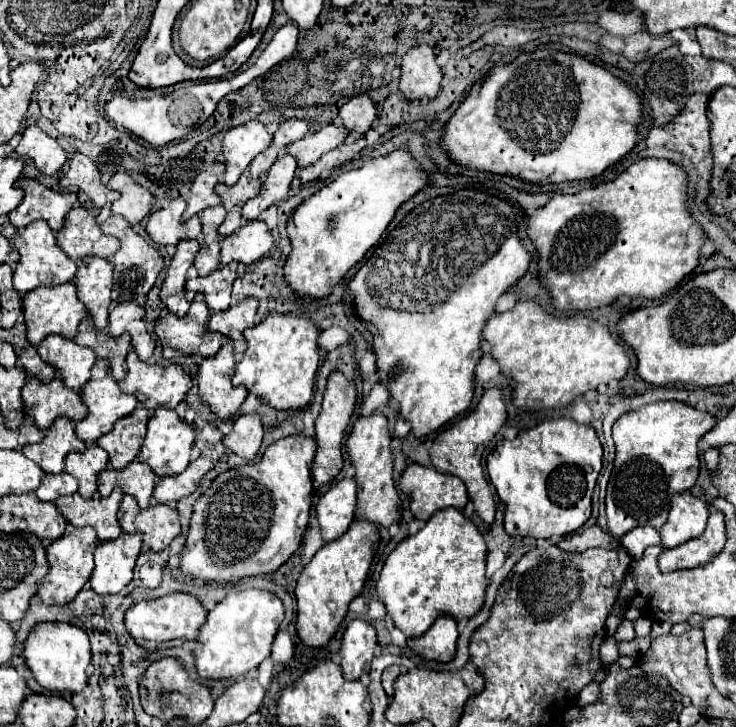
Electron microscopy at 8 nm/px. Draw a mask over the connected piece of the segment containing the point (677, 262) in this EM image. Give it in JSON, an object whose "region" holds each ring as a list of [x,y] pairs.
{"region":[[[658,158],[636,160],[612,182],[572,196],[552,196],[544,208],[530,216],[526,232],[538,252],[540,284],[550,292],[552,306],[560,312],[610,306],[622,294],[632,298],[660,298],[698,266],[700,246],[708,242],[686,210],[686,172]]]}

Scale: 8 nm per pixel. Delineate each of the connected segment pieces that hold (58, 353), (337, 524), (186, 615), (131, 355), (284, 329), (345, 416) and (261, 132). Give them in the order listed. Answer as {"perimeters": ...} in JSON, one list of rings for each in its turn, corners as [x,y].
{"perimeters":[[[[50,334],[36,350],[44,362],[54,366],[56,376],[66,382],[66,388],[80,390],[90,380],[90,370],[96,362],[96,354],[90,348],[82,348],[74,340]]],[[[352,478],[340,480],[316,504],[316,518],[324,542],[338,540],[354,520],[356,482]]],[[[170,594],[150,602],[136,602],[126,612],[126,630],[134,638],[134,642],[144,650],[164,650],[176,648],[184,642],[194,642],[200,626],[206,622],[206,612],[202,604],[190,594]]],[[[130,350],[126,356],[126,366],[128,366],[128,374],[122,382],[118,382],[120,390],[126,394],[144,394],[138,396],[142,398],[142,406],[144,408],[176,408],[188,394],[188,390],[192,388],[192,380],[190,376],[182,370],[182,366],[178,364],[168,364],[168,366],[150,366],[142,360],[138,360],[136,352]]],[[[268,314],[268,318],[264,322],[260,322],[254,328],[248,328],[244,332],[246,338],[246,352],[242,356],[242,360],[236,364],[236,372],[232,378],[234,386],[244,386],[248,392],[256,394],[262,402],[266,402],[270,408],[274,410],[300,410],[304,406],[308,406],[308,402],[312,400],[312,388],[314,388],[314,376],[318,370],[318,328],[304,318],[296,318],[296,316],[284,316],[284,314]]],[[[332,372],[328,376],[328,384],[324,390],[324,400],[322,400],[322,410],[320,416],[316,418],[316,458],[312,464],[312,478],[318,484],[330,484],[342,470],[344,466],[344,458],[342,458],[342,438],[346,432],[346,426],[350,422],[350,416],[354,412],[356,406],[356,386],[354,382],[346,380],[342,372]]],[[[250,120],[242,126],[228,130],[222,140],[222,160],[226,164],[224,182],[232,186],[250,166],[250,162],[270,146],[270,142],[272,136],[258,120]]]]}

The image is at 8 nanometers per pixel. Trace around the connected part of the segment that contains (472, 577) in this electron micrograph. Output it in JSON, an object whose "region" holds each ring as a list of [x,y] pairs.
{"region":[[[456,508],[438,510],[416,536],[404,538],[388,554],[376,582],[376,594],[406,638],[424,634],[442,614],[454,620],[472,618],[482,608],[488,586],[486,554],[486,542],[468,518]]]}

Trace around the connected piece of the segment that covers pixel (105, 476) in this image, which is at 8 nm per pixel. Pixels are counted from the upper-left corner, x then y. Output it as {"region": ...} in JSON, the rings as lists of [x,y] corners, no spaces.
{"region":[[[134,460],[122,470],[112,470],[112,468],[102,470],[98,474],[98,494],[108,496],[114,490],[114,486],[120,486],[124,494],[136,498],[140,508],[148,508],[156,480],[158,480],[156,474],[146,464]]]}

